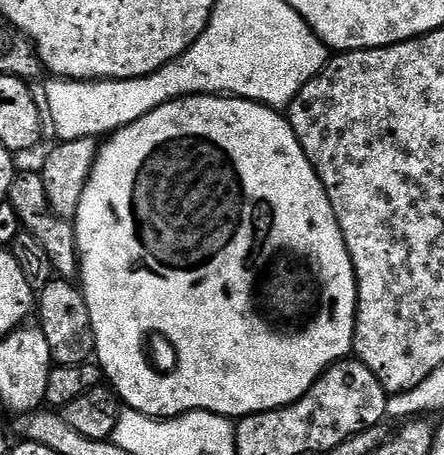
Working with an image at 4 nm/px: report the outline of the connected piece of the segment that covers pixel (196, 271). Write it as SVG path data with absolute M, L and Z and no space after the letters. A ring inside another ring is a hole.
M187 95L184 99L170 99L165 105L153 109L153 113L145 113L133 125L123 127L119 131L112 131L106 136L107 143L98 148L95 156L95 164L91 170L89 181L85 185L85 193L81 193L81 205L77 209L73 220L77 245L79 246L79 274L78 278L83 279L81 290L85 301L89 305L89 317L93 321L93 333L95 334L94 358L105 376L106 382L112 391L119 396L120 400L130 410L139 411L151 419L175 419L178 415L188 415L191 411L208 411L214 415L224 416L232 421L238 421L245 415L256 415L262 411L275 411L279 407L288 407L290 403L296 403L310 387L319 380L328 367L340 359L348 358L355 346L355 306L357 305L357 285L355 284L355 270L353 261L349 257L349 249L345 245L345 237L337 225L337 217L329 205L329 197L313 169L313 165L305 157L297 137L293 133L290 123L276 108L266 107L263 103L254 103L252 99L237 99L225 95ZM152 335L165 337L173 345L177 365L166 373L156 371L147 358L146 342Z

